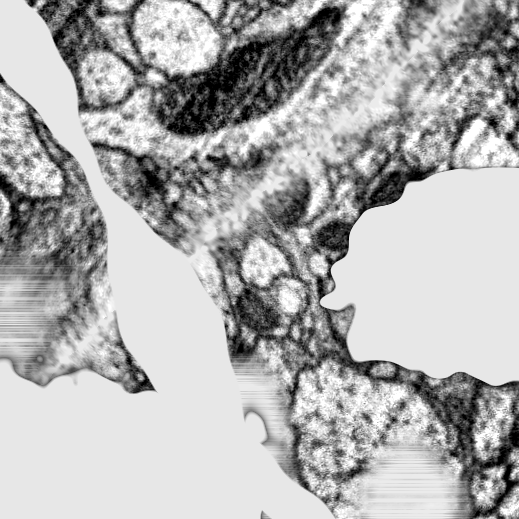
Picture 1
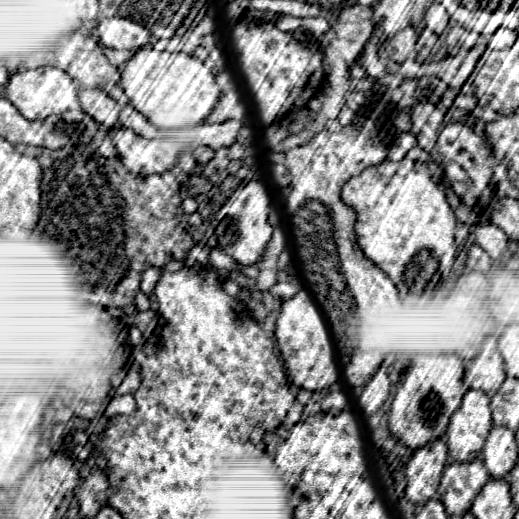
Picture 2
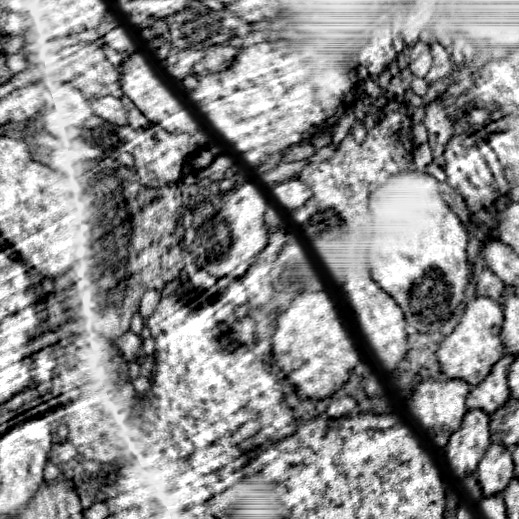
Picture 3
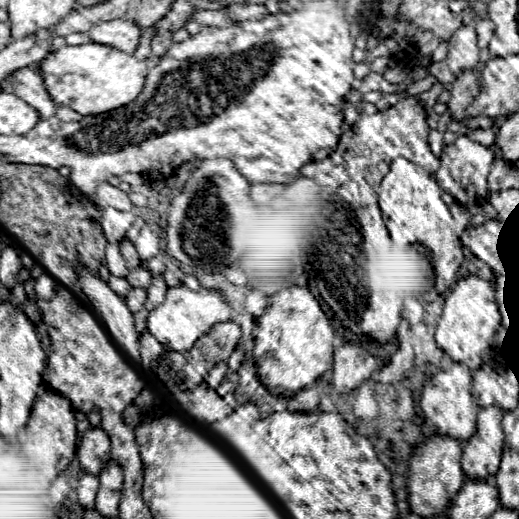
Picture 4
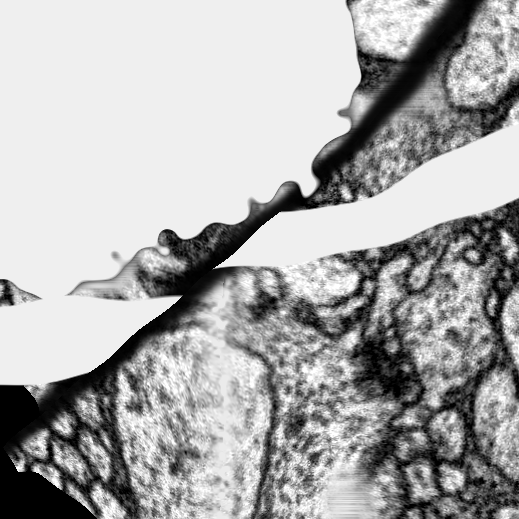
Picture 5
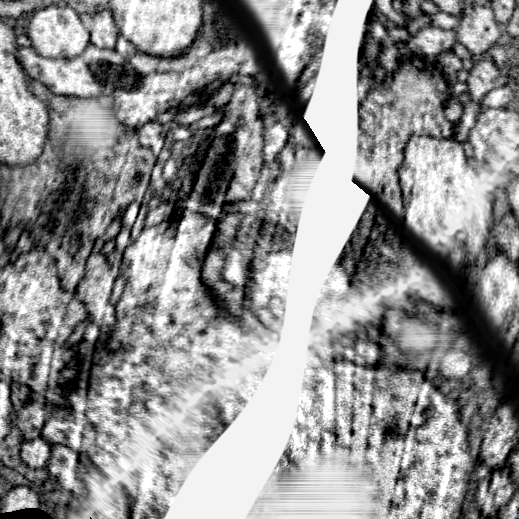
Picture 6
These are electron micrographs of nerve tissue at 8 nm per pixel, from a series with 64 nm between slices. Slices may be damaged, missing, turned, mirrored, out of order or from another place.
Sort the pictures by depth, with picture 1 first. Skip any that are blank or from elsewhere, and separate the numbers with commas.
1, 4, 5, 6, 3, 2

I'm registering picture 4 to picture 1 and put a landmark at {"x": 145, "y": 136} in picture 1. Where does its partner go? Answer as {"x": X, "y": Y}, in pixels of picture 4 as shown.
{"x": 62, "y": 155}

